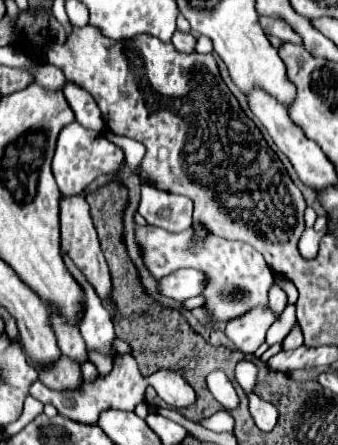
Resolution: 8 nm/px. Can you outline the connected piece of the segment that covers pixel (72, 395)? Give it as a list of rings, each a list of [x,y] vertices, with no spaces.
[[[119,354],[115,364],[113,364],[113,370],[107,378],[97,378],[93,384],[83,384],[79,390],[65,390],[65,392],[55,392],[55,390],[49,390],[47,386],[43,386],[39,380],[31,384],[29,388],[29,394],[39,400],[41,404],[53,404],[61,416],[65,418],[71,418],[75,422],[83,422],[83,424],[93,424],[97,422],[99,414],[103,410],[109,410],[109,408],[119,408],[119,410],[135,410],[137,404],[145,402],[145,388],[147,388],[147,380],[141,376],[139,368],[137,368],[137,362],[133,356],[129,354]]]

